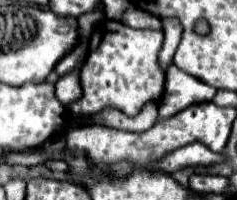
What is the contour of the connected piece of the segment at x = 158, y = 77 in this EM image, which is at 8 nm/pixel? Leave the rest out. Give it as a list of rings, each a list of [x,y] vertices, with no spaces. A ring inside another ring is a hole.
[[[113,20],[99,24],[91,34],[89,56],[81,68],[83,98],[69,104],[71,114],[95,114],[105,106],[115,106],[127,116],[137,116],[147,102],[159,104],[165,92],[165,70],[159,66],[161,46],[161,30],[133,30]]]

